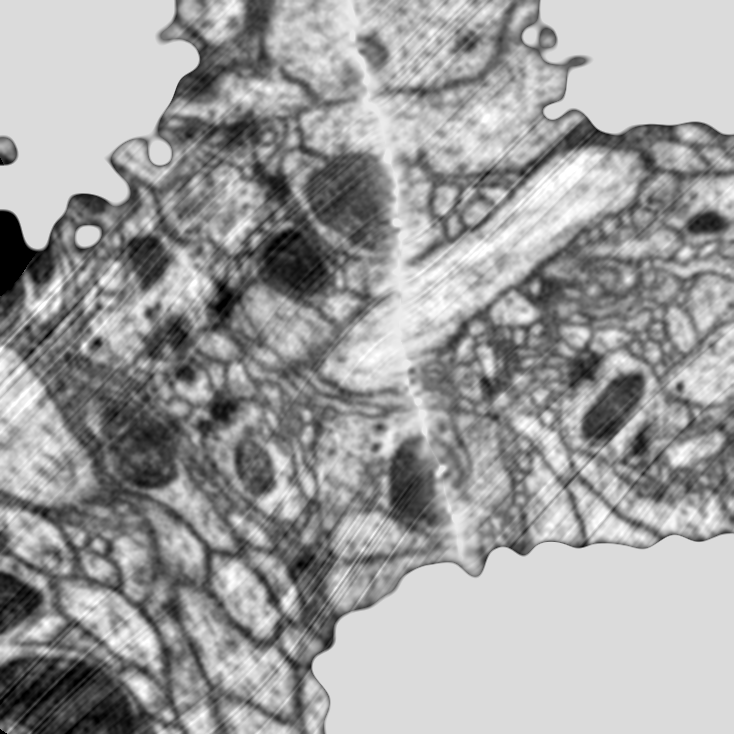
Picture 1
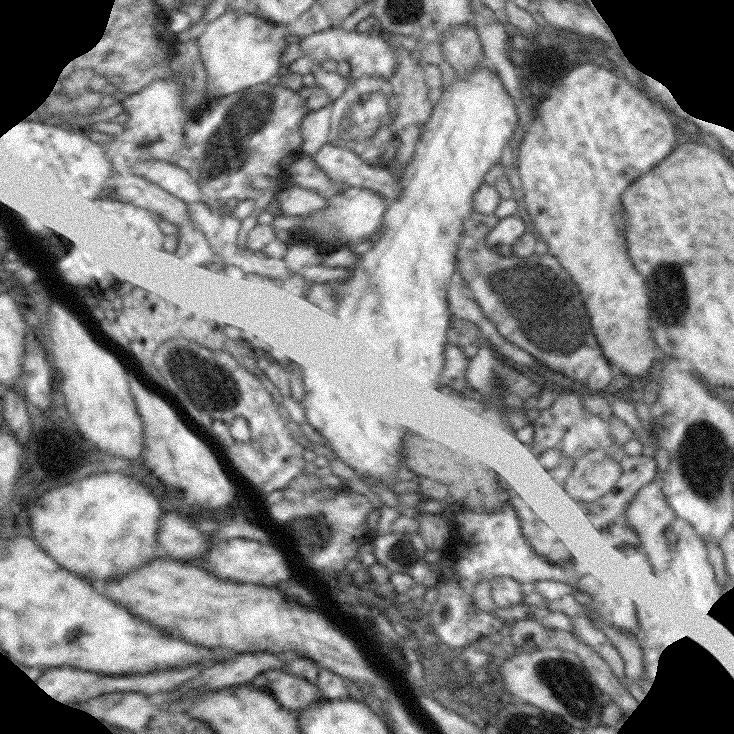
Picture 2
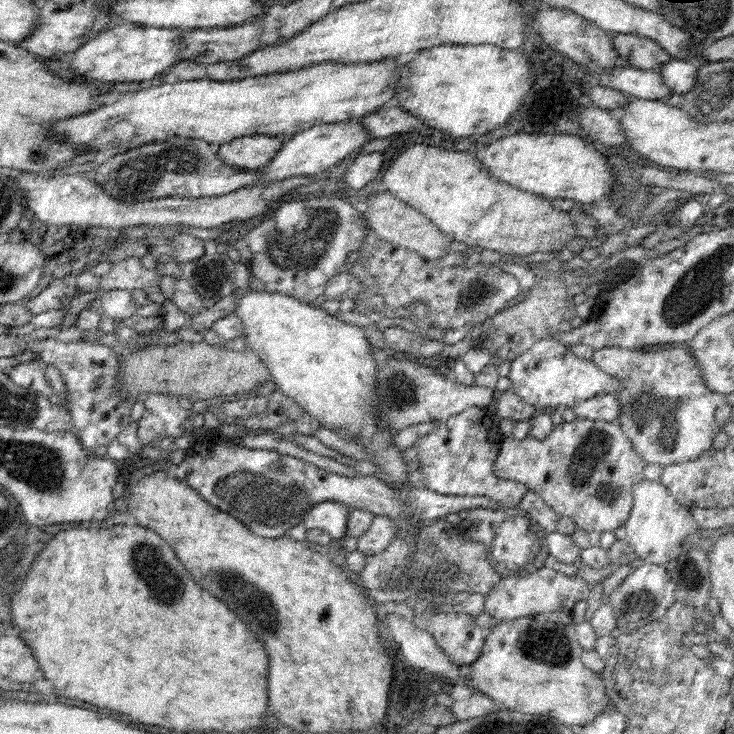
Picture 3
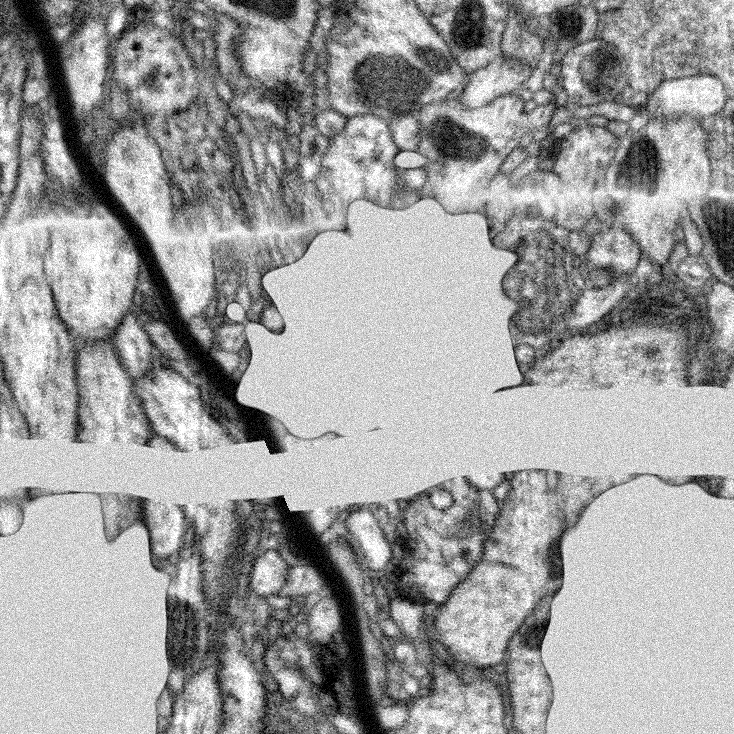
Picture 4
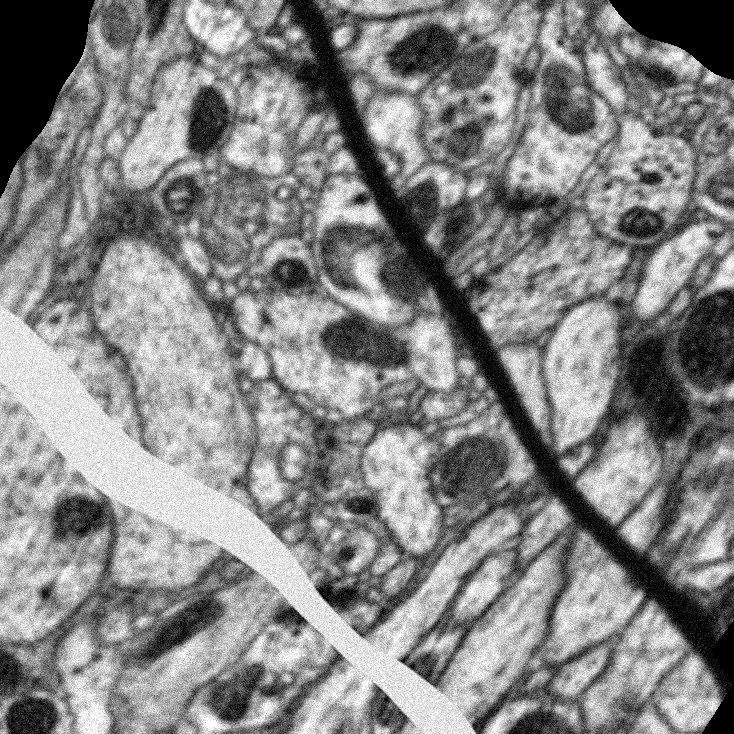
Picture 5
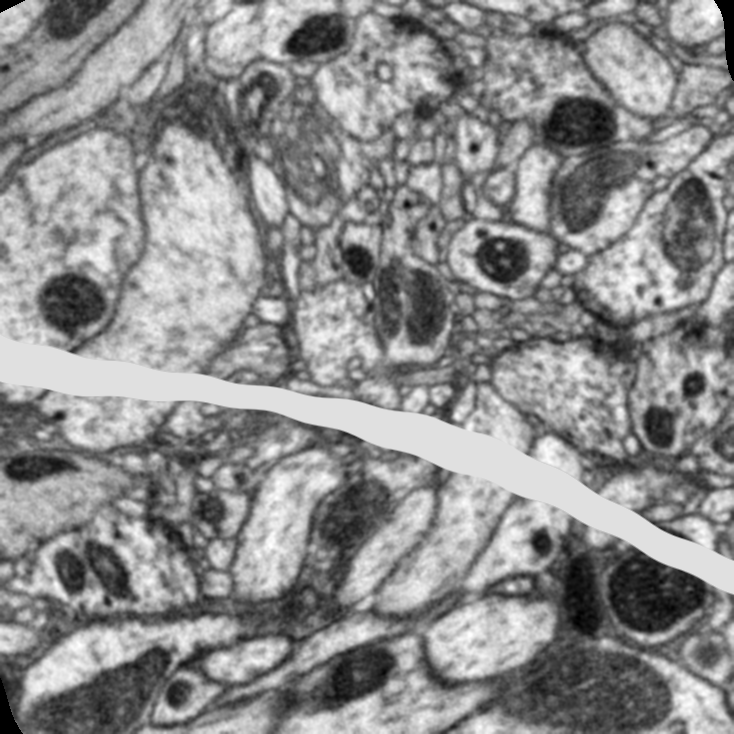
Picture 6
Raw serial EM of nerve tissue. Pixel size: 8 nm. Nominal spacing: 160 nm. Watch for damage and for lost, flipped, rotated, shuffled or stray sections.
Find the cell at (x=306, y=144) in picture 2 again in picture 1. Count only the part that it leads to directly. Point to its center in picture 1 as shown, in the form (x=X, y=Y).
(x=604, y=340)

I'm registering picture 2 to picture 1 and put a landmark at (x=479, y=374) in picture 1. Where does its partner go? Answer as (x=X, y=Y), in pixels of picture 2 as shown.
(x=279, y=264)

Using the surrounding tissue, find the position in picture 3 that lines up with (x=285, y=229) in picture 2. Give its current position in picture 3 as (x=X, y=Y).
(x=497, y=435)

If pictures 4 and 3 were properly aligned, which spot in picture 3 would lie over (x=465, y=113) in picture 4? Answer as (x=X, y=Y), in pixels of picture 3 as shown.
(x=608, y=469)

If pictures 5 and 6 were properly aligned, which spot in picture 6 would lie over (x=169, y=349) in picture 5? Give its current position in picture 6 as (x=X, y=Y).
(x=205, y=240)

